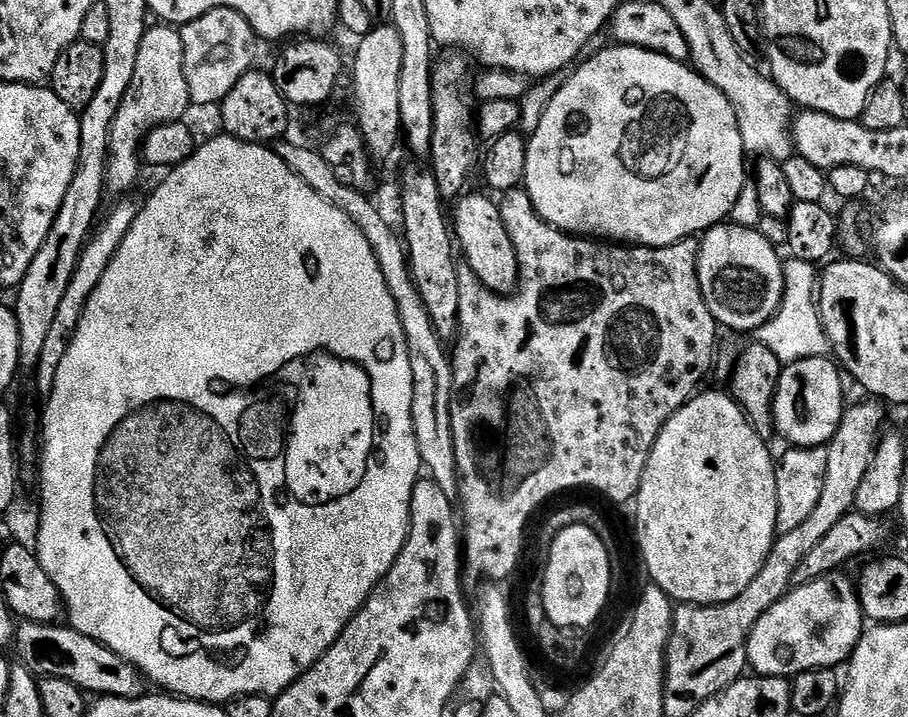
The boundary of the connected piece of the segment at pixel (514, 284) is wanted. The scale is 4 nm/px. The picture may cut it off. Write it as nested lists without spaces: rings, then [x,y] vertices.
[[[464,194],[455,201],[454,207],[460,213],[454,216],[454,240],[462,253],[463,259],[478,274],[478,278],[491,292],[505,298],[511,297],[521,283],[520,263],[514,250],[514,242],[510,242],[510,234],[506,234],[506,226],[502,226],[500,205],[491,195],[468,196]]]

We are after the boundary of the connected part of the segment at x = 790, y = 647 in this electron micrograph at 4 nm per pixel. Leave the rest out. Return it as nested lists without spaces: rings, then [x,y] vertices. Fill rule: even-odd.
[[[829,572],[826,576],[811,580],[809,584],[797,584],[785,592],[781,600],[774,602],[766,614],[762,614],[748,639],[748,663],[755,675],[794,678],[815,668],[836,668],[851,657],[866,631],[866,617],[857,585],[840,575],[844,574]]]

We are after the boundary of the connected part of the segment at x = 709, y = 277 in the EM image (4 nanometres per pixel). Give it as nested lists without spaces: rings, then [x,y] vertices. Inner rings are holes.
[[[721,222],[715,228],[707,229],[698,244],[698,259],[696,261],[696,276],[700,279],[698,289],[702,294],[702,302],[712,311],[712,317],[717,325],[733,328],[736,332],[755,334],[759,328],[779,310],[784,300],[784,266],[782,256],[776,253],[776,248],[760,232],[752,228],[743,228],[733,222]]]

